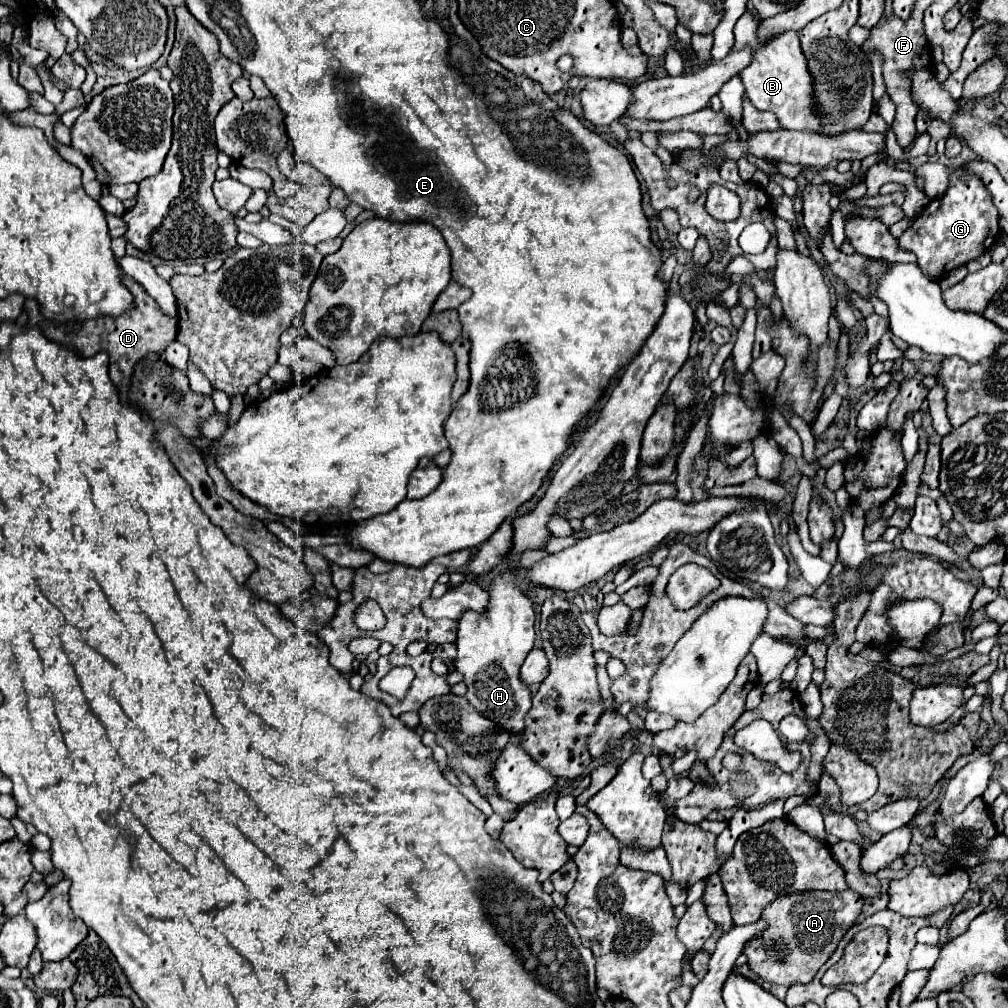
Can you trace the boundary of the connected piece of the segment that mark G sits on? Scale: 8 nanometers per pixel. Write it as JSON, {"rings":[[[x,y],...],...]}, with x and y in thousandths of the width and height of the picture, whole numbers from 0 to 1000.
{"rings":[[[958,163],[942,165],[942,169],[944,177],[938,192],[923,198],[915,212],[911,212],[905,224],[895,232],[895,236],[891,236],[893,246],[907,250],[911,254],[913,268],[925,278],[931,278],[942,268],[974,254],[978,248],[978,236],[992,232],[992,214],[984,200],[984,192],[978,188],[974,179],[958,169]]]}

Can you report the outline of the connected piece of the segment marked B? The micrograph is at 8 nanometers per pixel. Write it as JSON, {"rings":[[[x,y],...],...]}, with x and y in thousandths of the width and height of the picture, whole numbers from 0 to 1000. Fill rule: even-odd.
{"rings":[[[738,12],[734,20],[730,22],[728,36],[730,44],[728,50],[734,50],[738,46],[748,48],[748,62],[734,71],[734,77],[740,87],[740,95],[752,109],[764,109],[770,113],[776,127],[782,129],[800,129],[800,131],[813,131],[817,127],[817,115],[810,107],[810,95],[808,95],[808,77],[802,69],[802,62],[798,58],[798,52],[794,48],[794,40],[790,32],[778,32],[774,36],[768,36],[758,46],[752,44],[752,22],[744,12]]]}

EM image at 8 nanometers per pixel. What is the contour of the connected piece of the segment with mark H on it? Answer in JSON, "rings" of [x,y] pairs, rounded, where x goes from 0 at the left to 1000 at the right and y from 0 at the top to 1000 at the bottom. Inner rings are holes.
{"rings":[[[508,567],[496,569],[484,587],[486,601],[482,609],[460,607],[454,615],[454,653],[448,659],[464,679],[464,696],[504,724],[508,732],[514,732],[520,726],[520,712],[528,702],[528,687],[516,675],[516,661],[530,641],[530,603],[528,595],[514,585]]]}

